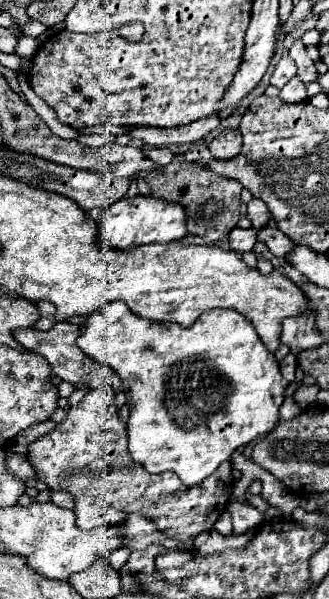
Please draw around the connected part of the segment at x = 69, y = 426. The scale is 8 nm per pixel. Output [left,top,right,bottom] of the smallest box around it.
[27,385,231,541]

